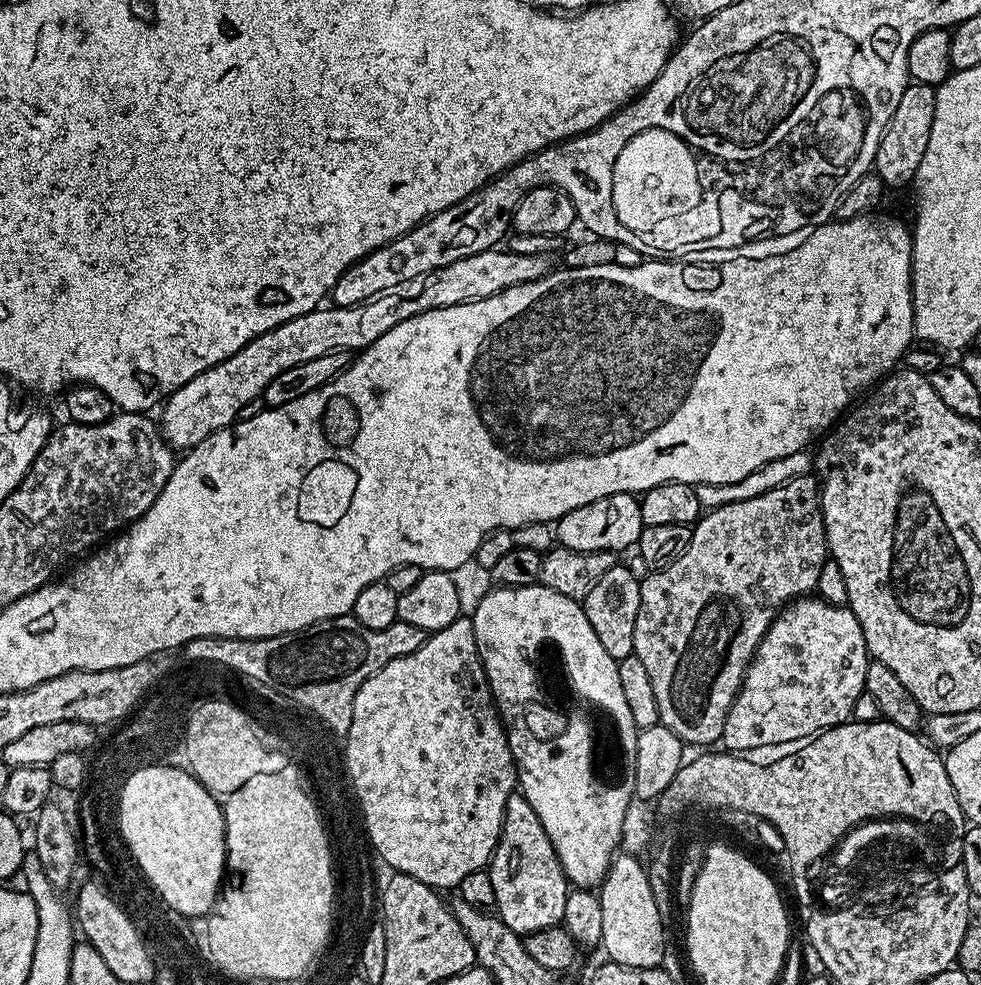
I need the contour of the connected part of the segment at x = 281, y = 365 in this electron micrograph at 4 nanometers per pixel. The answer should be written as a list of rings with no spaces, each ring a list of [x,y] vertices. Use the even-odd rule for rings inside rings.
[[[500,246],[487,248],[478,254],[470,254],[470,258],[458,258],[458,262],[450,262],[450,266],[430,270],[430,274],[418,274],[418,278],[410,278],[410,282],[402,282],[402,286],[374,296],[371,300],[365,300],[363,304],[342,306],[341,308],[335,306],[315,308],[312,312],[302,314],[298,318],[254,338],[242,350],[238,350],[238,354],[218,362],[218,366],[210,366],[210,370],[206,370],[202,374],[190,378],[190,382],[183,384],[177,392],[165,399],[162,405],[164,413],[158,416],[160,431],[163,432],[165,440],[173,450],[187,450],[198,446],[198,442],[210,438],[210,434],[236,423],[242,406],[263,397],[266,386],[270,386],[270,382],[274,382],[274,378],[278,378],[278,374],[282,374],[282,370],[290,370],[290,366],[310,362],[310,358],[319,358],[321,354],[351,353],[352,348],[356,348],[355,350],[369,348],[371,344],[378,342],[378,338],[382,338],[382,334],[386,334],[386,330],[394,330],[394,326],[398,326],[398,322],[406,322],[406,318],[414,318],[426,310],[434,310],[442,306],[458,306],[466,302],[474,302],[478,298],[490,298],[490,294],[504,292],[510,286],[518,286],[522,282],[534,282],[550,271],[548,260],[547,255],[516,254]]]

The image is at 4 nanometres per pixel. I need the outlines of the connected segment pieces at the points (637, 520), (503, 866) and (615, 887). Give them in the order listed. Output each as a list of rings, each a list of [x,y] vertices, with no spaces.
[[[619,492],[589,500],[586,506],[572,508],[554,524],[554,536],[559,547],[579,552],[623,553],[623,548],[639,545],[644,529],[640,501],[631,492]]]
[[[514,794],[506,802],[498,846],[486,871],[493,882],[495,911],[500,921],[522,938],[538,930],[555,928],[563,921],[570,881],[562,870],[562,862],[558,862],[550,834],[546,834],[538,814],[534,814],[534,806],[526,802],[523,794]]]
[[[617,855],[604,876],[604,883],[599,885],[598,895],[602,902],[602,938],[600,944],[609,961],[627,968],[658,968],[664,960],[664,926],[666,920],[660,916],[657,903],[650,890],[648,869],[632,856]]]

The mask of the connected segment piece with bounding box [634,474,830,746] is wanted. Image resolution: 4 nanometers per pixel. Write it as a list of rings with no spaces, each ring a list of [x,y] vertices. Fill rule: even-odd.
[[[809,474],[802,478],[794,478],[788,484],[778,486],[774,490],[766,490],[766,494],[758,494],[758,498],[746,498],[746,502],[730,502],[721,508],[714,508],[705,511],[700,519],[696,521],[692,528],[692,537],[690,538],[690,546],[686,546],[684,553],[676,560],[672,560],[665,568],[657,568],[649,571],[640,581],[640,589],[642,590],[642,602],[638,606],[638,622],[634,622],[634,654],[638,658],[642,658],[642,662],[646,666],[646,674],[650,677],[650,682],[654,686],[654,699],[658,701],[658,714],[660,715],[660,723],[666,725],[670,730],[674,730],[674,734],[678,734],[678,738],[684,741],[685,745],[704,744],[700,746],[712,746],[712,744],[721,739],[726,726],[726,714],[730,714],[730,706],[734,702],[734,698],[738,694],[738,690],[744,681],[746,670],[750,666],[750,662],[754,658],[754,654],[758,650],[758,646],[762,642],[762,638],[766,634],[766,630],[772,625],[773,620],[780,614],[782,608],[787,608],[794,600],[807,597],[809,594],[815,593],[816,583],[818,582],[818,574],[822,574],[822,566],[830,559],[828,555],[828,539],[826,538],[826,530],[824,529],[824,519],[822,518],[822,510],[820,509],[820,484],[815,475]]]

